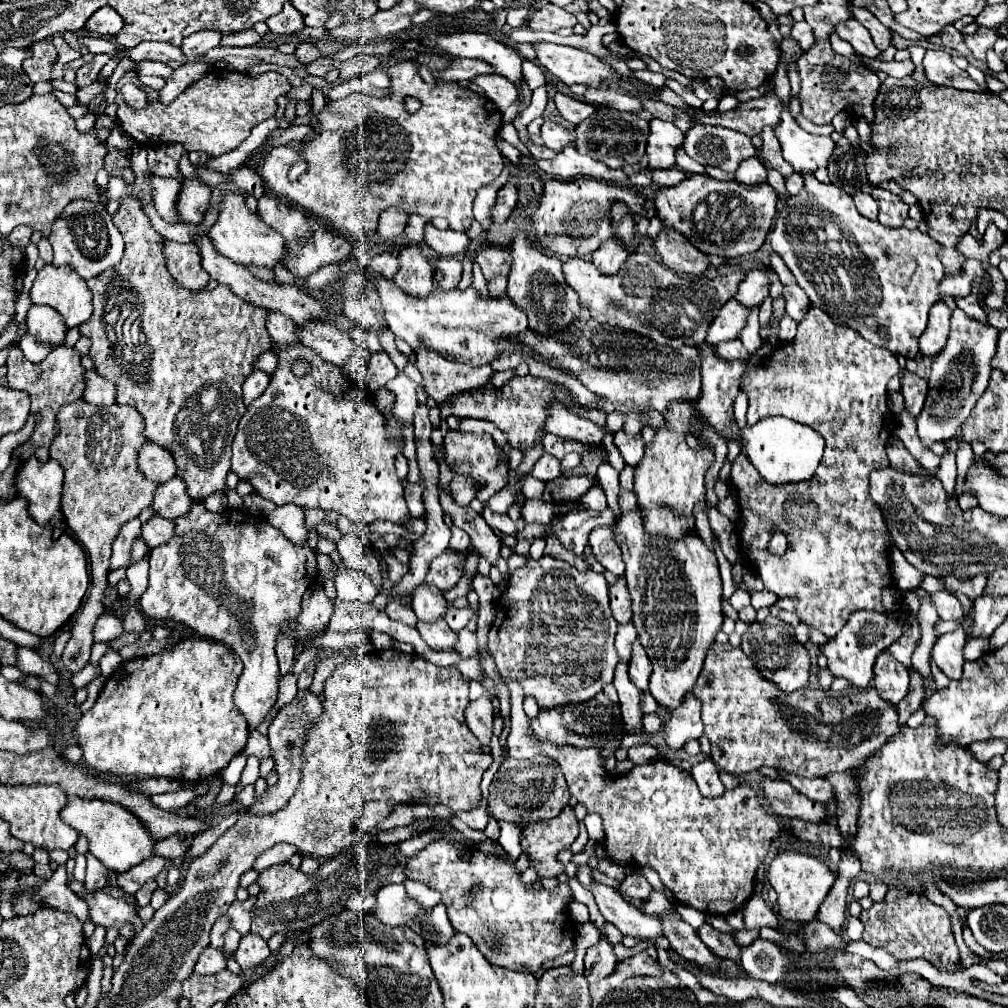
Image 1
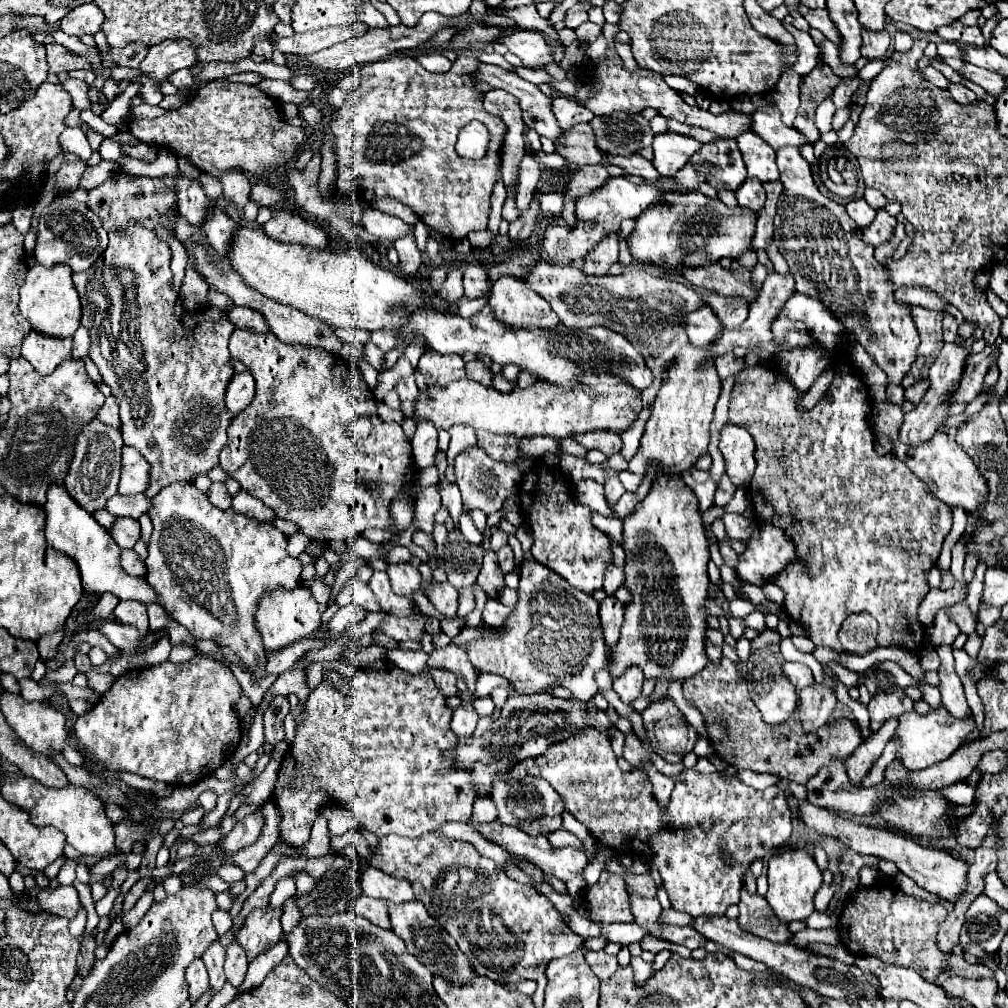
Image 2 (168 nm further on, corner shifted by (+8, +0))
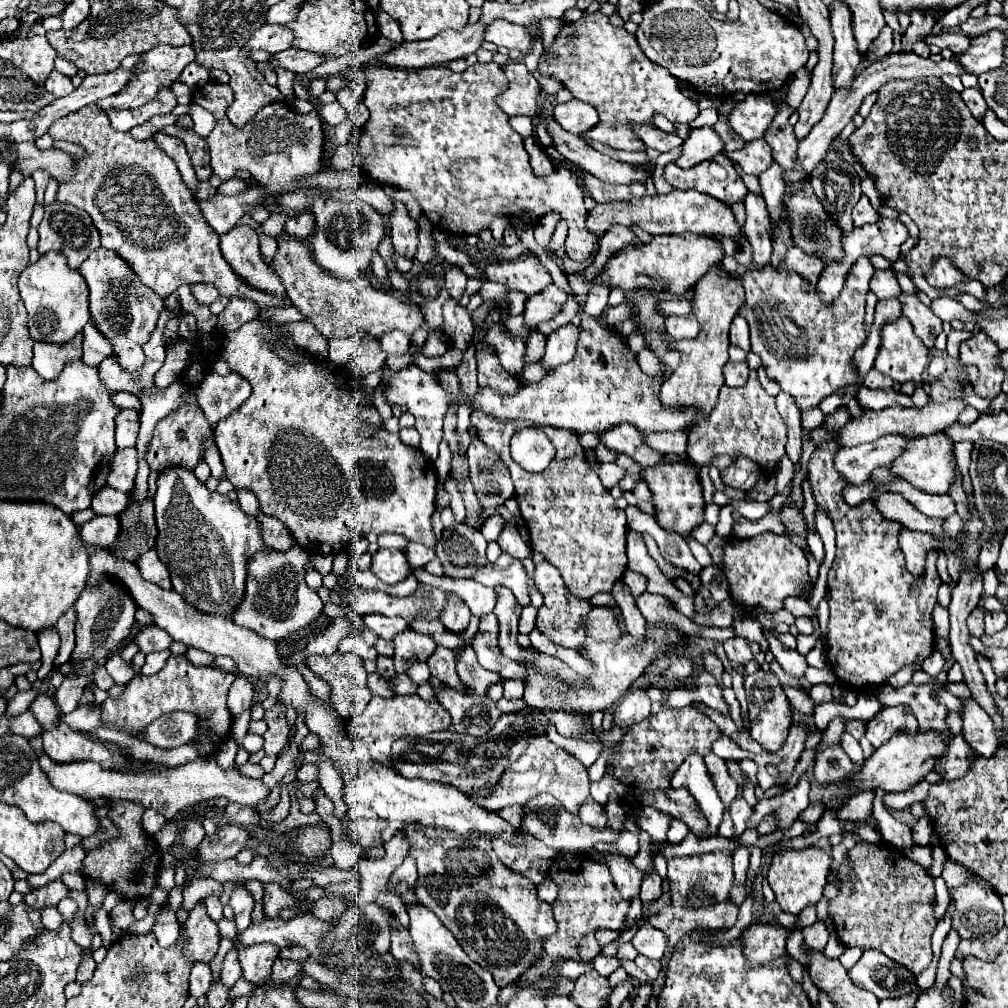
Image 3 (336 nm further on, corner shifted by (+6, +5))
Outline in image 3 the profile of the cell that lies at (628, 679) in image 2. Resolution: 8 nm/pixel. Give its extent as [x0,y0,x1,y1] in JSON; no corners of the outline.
[614,688,650,726]

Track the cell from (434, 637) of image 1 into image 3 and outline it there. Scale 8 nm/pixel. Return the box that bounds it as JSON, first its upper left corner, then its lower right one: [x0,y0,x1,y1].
[364,614,394,640]

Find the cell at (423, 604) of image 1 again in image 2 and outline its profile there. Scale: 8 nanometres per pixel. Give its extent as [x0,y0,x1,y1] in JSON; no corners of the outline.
[386,563,420,597]

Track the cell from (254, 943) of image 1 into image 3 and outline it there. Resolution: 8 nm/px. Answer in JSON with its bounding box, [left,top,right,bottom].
[220,948,242,988]

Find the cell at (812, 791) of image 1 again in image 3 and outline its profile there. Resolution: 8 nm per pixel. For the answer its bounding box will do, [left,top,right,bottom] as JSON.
[814,746,854,786]

